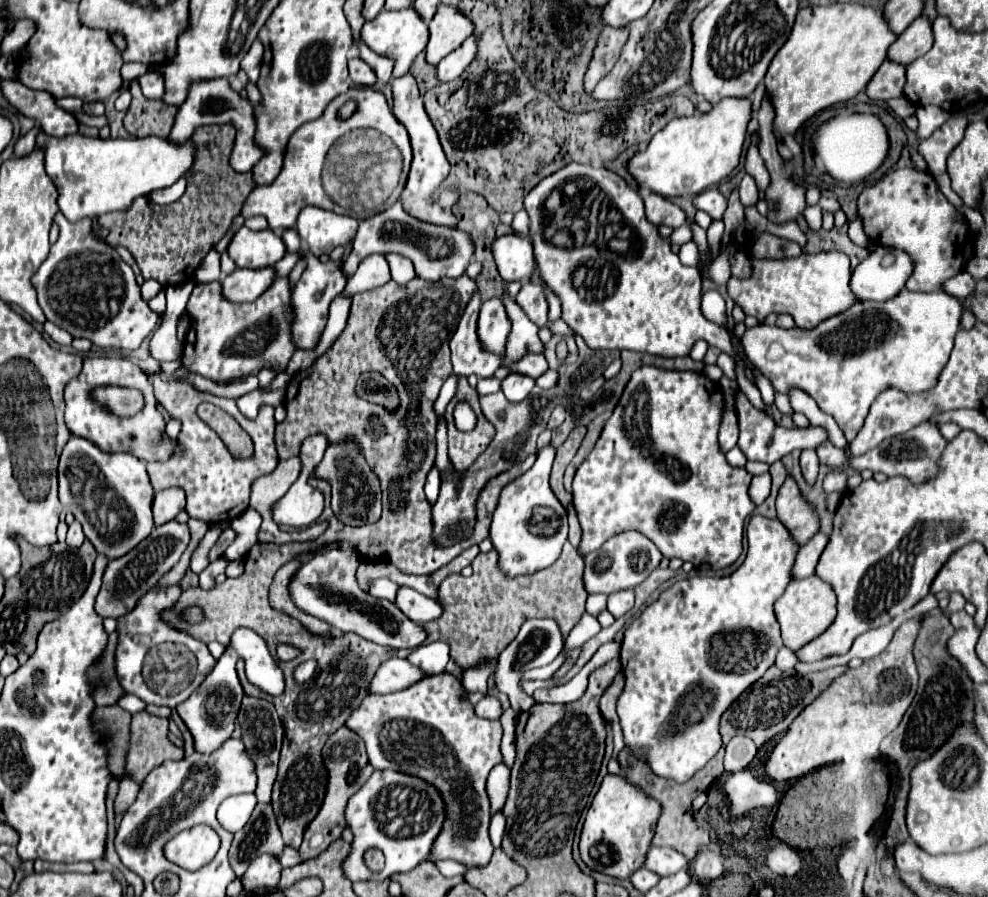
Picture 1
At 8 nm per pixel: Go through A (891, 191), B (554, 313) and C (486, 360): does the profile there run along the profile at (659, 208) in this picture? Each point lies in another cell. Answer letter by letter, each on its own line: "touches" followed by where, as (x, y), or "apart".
A: apart
B: apart
C: apart

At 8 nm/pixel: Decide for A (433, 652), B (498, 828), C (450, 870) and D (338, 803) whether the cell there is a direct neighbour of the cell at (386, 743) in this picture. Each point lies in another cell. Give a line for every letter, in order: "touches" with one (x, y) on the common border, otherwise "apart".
A: touches (434, 674)
B: touches (489, 832)
C: touches (453, 860)
D: touches (363, 744)

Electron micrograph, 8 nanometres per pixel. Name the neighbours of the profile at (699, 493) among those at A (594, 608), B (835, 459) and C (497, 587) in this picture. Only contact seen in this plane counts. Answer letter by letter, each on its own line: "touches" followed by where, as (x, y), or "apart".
A: apart
B: apart
C: touches (578, 552)

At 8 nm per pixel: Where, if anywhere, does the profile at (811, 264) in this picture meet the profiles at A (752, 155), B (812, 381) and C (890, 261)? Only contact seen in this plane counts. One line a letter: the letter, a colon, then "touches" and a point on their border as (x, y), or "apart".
A: apart
B: touches (825, 319)
C: touches (850, 286)

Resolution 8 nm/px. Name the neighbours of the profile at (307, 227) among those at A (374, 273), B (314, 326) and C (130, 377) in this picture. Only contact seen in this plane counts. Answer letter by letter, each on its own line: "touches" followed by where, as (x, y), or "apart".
A: apart
B: touches (311, 251)
C: apart

